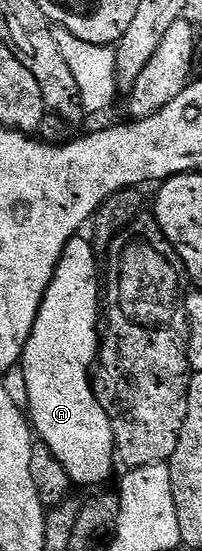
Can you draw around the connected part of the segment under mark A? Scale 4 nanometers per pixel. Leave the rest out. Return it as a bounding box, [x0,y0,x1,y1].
[21,237,117,488]

